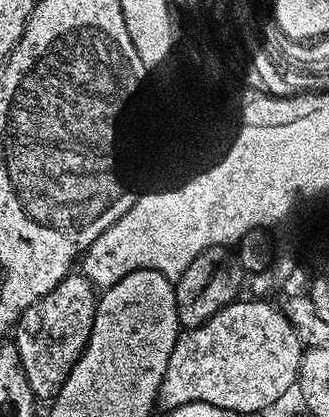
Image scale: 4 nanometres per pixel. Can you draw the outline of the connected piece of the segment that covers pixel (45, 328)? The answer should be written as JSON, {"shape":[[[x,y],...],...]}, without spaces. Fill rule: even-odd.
{"shape":[[[81,273],[67,274],[52,292],[48,292],[36,304],[32,304],[18,317],[16,323],[16,345],[20,354],[20,364],[24,364],[24,376],[32,388],[35,399],[53,400],[70,369],[84,352],[92,332],[92,320],[98,307],[95,287],[90,285]]]}

